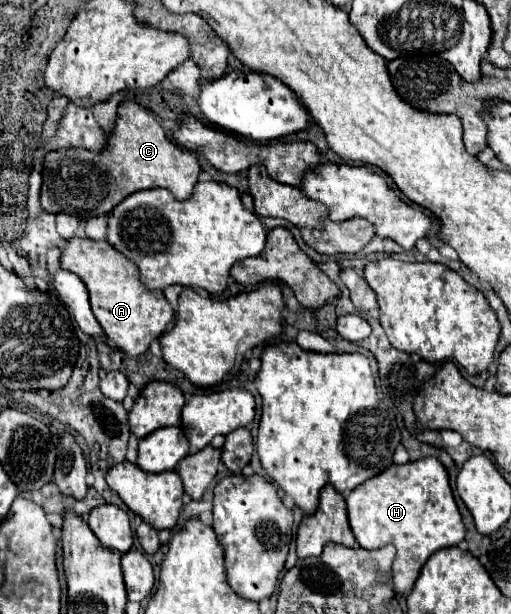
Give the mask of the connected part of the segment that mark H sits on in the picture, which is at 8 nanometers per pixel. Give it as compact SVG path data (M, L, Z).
M420 458L402 466L392 464L372 480L360 484L360 488L354 488L346 504L350 528L362 548L374 550L386 544L396 548L392 576L398 594L412 590L420 568L436 550L456 546L466 534L446 468L438 458Z

